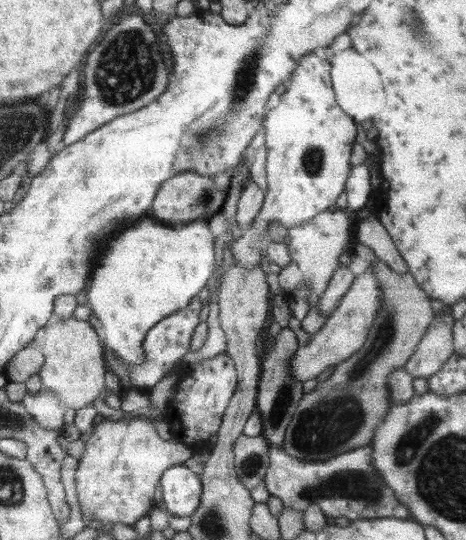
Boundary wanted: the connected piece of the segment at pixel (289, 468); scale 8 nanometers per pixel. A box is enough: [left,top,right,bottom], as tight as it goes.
[265,444,410,520]

